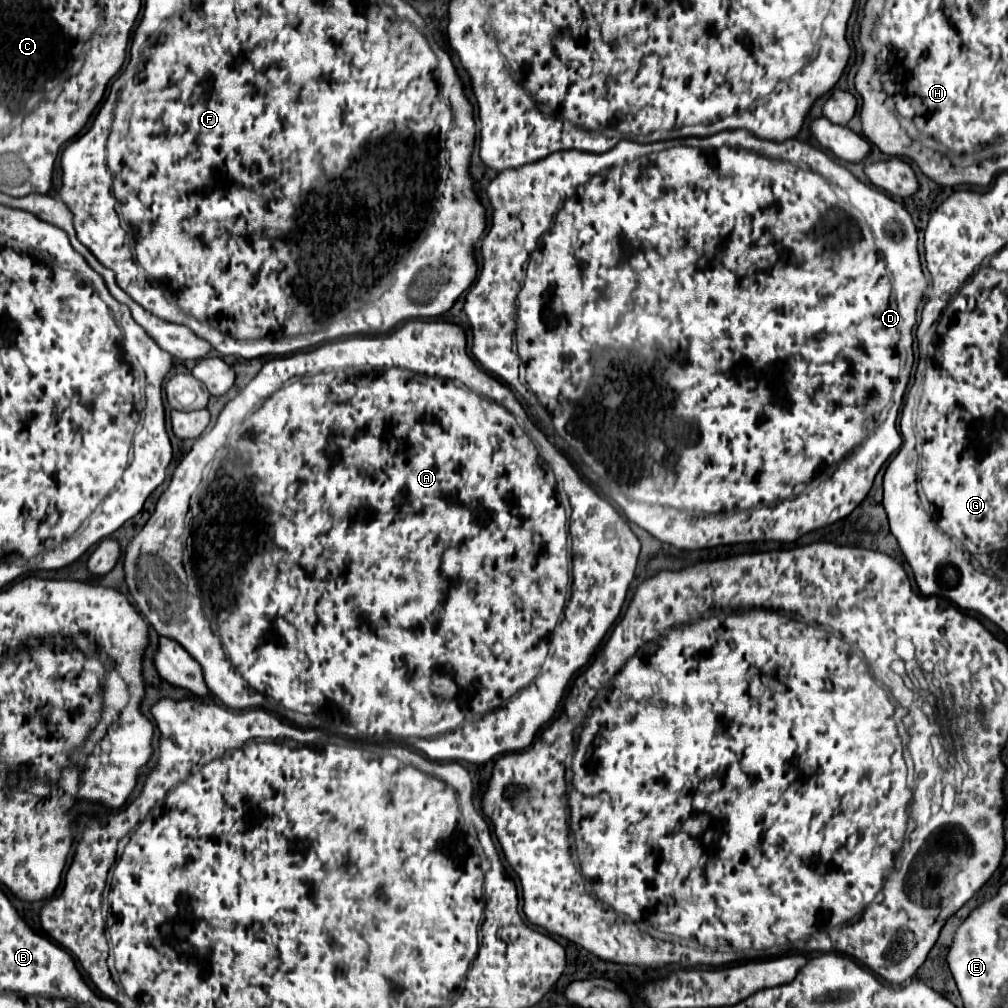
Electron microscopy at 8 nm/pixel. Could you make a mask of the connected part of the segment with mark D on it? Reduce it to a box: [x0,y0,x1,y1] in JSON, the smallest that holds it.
[464,130,928,550]

